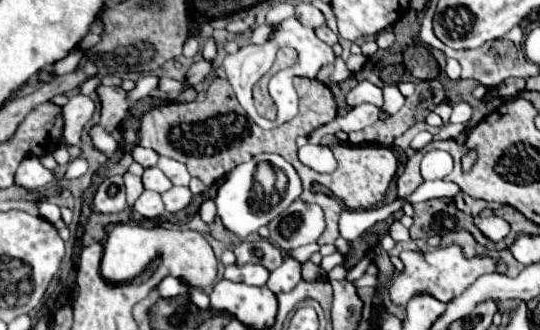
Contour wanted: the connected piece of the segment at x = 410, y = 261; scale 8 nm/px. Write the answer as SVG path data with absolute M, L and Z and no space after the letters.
M448 244L442 246L438 250L432 252L400 252L400 260L404 262L404 270L408 272L408 282L410 282L410 290L404 296L416 296L420 294L428 294L440 302L450 302L456 296L460 296L478 276L488 274L488 272L498 272L504 274L506 272L506 264L500 258L492 258L492 256L474 256L474 258L466 258L462 248L458 244Z

